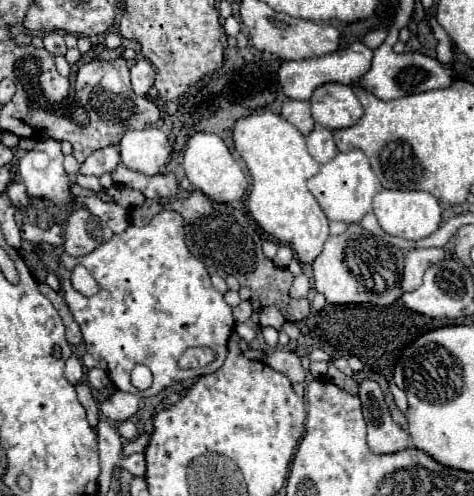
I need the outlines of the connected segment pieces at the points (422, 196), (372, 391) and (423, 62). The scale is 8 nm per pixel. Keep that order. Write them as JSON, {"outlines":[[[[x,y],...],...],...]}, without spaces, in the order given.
{"outlines":[[[[382,190],[374,196],[374,214],[378,218],[378,224],[382,230],[390,236],[400,236],[406,240],[422,240],[434,234],[442,220],[440,204],[430,192],[404,192],[404,190]]],[[[364,380],[358,396],[362,400],[364,420],[368,426],[370,450],[374,454],[394,454],[406,450],[410,446],[408,432],[392,420],[380,386],[374,380]]],[[[384,42],[380,48],[374,50],[372,66],[362,76],[362,86],[368,92],[372,92],[374,96],[378,96],[380,100],[394,100],[394,98],[400,98],[400,96],[406,96],[406,94],[418,94],[418,92],[448,88],[450,84],[454,84],[452,68],[446,68],[436,58],[430,58],[426,54],[420,54],[420,52],[394,54],[392,42]]]]}

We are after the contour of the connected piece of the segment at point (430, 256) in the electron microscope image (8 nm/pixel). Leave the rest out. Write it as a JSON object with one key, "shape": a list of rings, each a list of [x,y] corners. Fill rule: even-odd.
{"shape":[[[414,248],[408,252],[404,262],[404,276],[402,276],[402,292],[412,292],[422,284],[422,276],[426,268],[440,262],[444,258],[442,248]]]}

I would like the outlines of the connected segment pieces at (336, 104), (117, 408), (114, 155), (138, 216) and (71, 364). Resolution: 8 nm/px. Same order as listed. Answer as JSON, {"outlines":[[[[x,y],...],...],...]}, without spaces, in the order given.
{"outlines":[[[[322,84],[312,94],[312,118],[324,128],[348,128],[364,112],[356,94],[346,84]]],[[[114,392],[108,400],[104,400],[100,404],[100,412],[104,418],[112,420],[112,422],[124,422],[128,418],[132,418],[138,410],[138,398],[134,394],[126,394],[126,392]]],[[[106,146],[96,152],[92,152],[86,162],[80,168],[80,174],[84,176],[102,176],[106,172],[112,172],[120,162],[118,146]]],[[[148,200],[144,206],[132,210],[132,214],[130,214],[130,216],[132,216],[132,224],[134,224],[134,226],[148,224],[156,212],[158,212],[158,202],[156,202],[156,200]]],[[[70,358],[68,362],[66,362],[66,366],[64,366],[64,376],[66,376],[66,380],[70,382],[70,384],[80,384],[80,380],[82,380],[82,364],[80,364],[80,360],[78,358]]]]}

